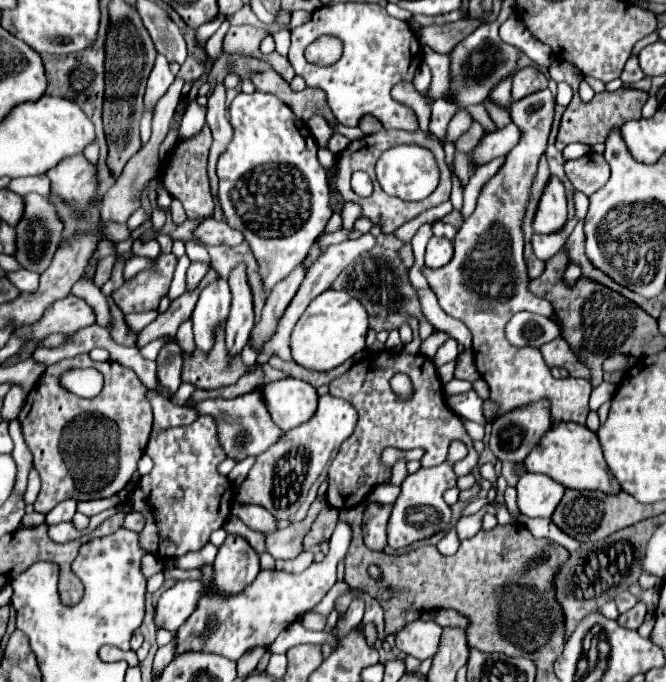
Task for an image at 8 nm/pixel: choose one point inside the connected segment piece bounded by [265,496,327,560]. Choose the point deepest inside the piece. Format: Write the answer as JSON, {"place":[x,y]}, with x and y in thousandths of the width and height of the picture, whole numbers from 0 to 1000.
{"place":[426,798]}

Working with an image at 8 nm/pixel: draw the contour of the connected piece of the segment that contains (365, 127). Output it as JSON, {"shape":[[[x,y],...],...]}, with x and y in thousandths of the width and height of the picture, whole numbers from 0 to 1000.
{"shape":[[[545,170],[545,173],[542,173],[542,179],[539,179],[539,188],[545,191],[545,196],[548,196],[548,199],[554,199],[554,196],[569,194],[575,185],[572,185],[572,179],[569,179],[566,173],[560,173],[560,170]]]}

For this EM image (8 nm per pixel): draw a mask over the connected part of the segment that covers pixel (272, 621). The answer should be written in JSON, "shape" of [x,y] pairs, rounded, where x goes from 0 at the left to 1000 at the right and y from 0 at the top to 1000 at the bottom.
{"shape":[[[506,765],[488,824],[473,824],[452,842],[392,836],[377,859],[371,859],[356,874],[344,874],[344,880],[332,880],[317,871],[314,862],[317,830],[305,830],[308,868],[302,874],[302,886],[296,889],[296,897],[290,897],[290,903],[284,903],[284,909],[266,924],[266,956],[278,956],[290,950],[302,956],[332,959],[344,968],[359,968],[374,950],[407,947],[431,918],[437,918],[452,900],[464,897],[473,886],[479,886],[482,877],[494,868],[494,862],[503,856],[506,824],[518,815],[527,789],[530,789],[527,768]]]}

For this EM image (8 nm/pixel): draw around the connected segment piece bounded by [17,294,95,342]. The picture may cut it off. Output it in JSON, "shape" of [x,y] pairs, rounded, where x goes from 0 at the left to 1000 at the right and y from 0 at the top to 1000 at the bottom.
{"shape":[[[104,431],[101,437],[86,440],[80,449],[74,449],[56,475],[32,481],[26,484],[26,490],[41,493],[41,501],[56,501],[80,487],[110,490],[122,481],[137,478],[140,472],[143,472],[143,455],[125,437]]]}

